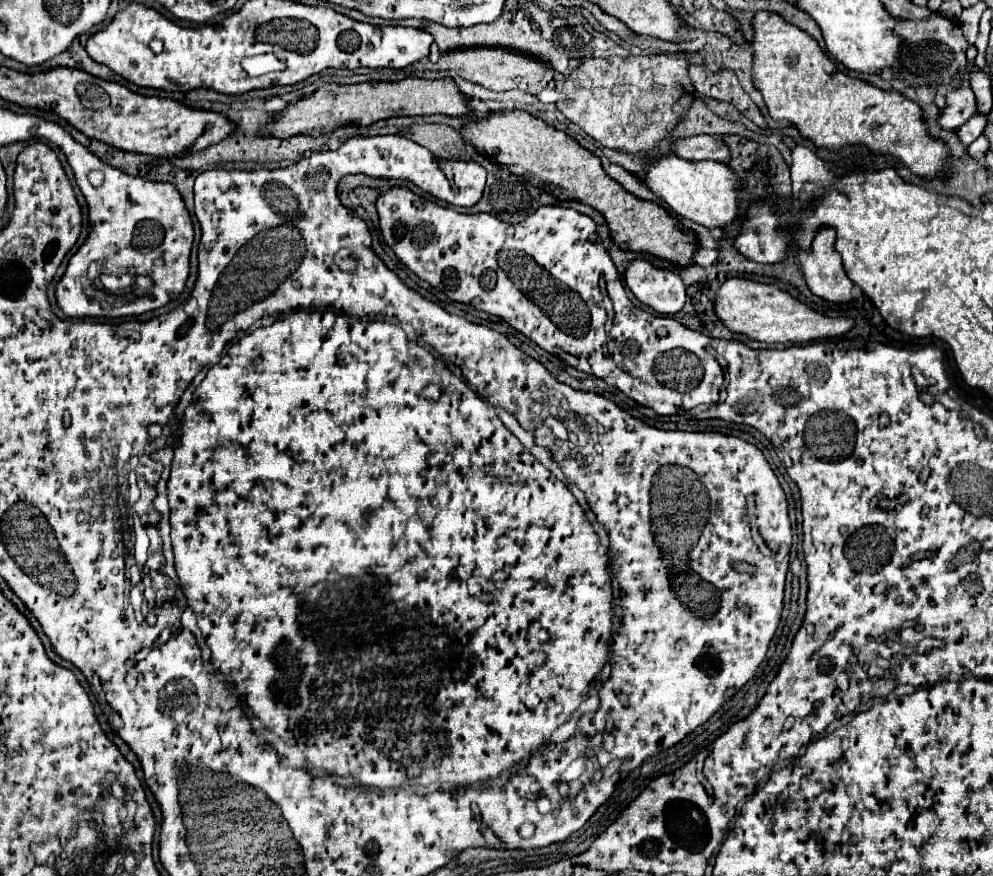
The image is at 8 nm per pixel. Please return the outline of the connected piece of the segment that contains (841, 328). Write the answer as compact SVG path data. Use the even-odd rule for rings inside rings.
M730 278L718 288L714 296L714 312L728 330L768 344L806 344L820 338L840 336L854 326L852 318L828 318L810 310L774 284L760 284L744 278Z

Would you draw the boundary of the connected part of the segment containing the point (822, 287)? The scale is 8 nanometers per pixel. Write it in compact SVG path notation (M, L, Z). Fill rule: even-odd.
M824 228L818 230L810 252L796 252L812 294L828 302L842 304L854 300L854 284L842 266L842 258L834 250L834 240L836 232L832 228Z

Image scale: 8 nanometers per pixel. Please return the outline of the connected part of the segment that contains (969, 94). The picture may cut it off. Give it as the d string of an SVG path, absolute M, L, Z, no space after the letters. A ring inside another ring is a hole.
M966 82L960 88L950 88L946 92L946 106L940 110L938 124L944 130L956 130L974 114L976 114L976 98L970 84Z

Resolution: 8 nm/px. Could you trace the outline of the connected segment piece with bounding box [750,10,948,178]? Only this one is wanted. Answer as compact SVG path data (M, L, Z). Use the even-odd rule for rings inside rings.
M760 10L752 18L754 28L754 62L752 62L752 84L762 90L764 102L768 106L768 112L774 120L788 120L792 122L804 138L810 138L820 148L838 150L846 144L866 144L876 154L892 154L900 158L914 174L924 178L934 178L940 174L940 170L946 168L946 146L940 140L932 140L926 134L926 126L922 120L920 106L908 98L904 98L898 92L886 92L880 90L868 82L856 80L840 72L834 64L834 60L818 46L818 42L800 30L794 24L788 24L782 16L776 12Z

